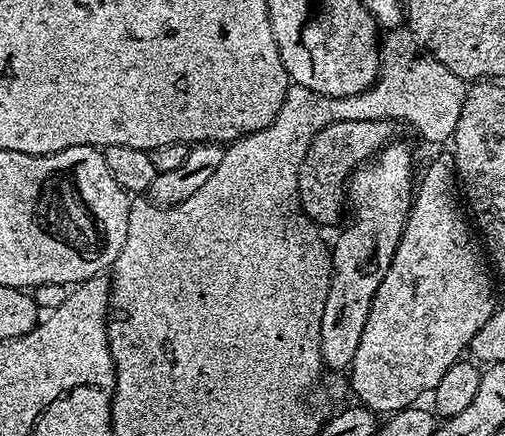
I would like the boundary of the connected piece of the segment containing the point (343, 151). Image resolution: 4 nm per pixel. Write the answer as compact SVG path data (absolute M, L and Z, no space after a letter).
M340 119L316 135L311 141L311 149L307 149L307 157L303 157L299 165L297 182L297 196L301 198L301 209L307 218L322 228L336 228L342 222L347 211L347 177L352 176L362 163L374 158L394 138L393 127L394 124L387 119Z

